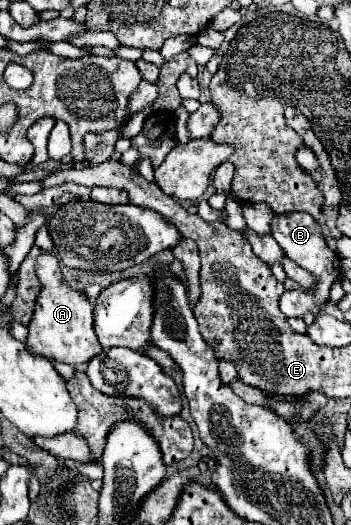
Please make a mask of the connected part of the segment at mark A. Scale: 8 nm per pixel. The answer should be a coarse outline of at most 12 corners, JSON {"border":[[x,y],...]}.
{"border":[[50,253],[26,349],[82,367],[102,351],[94,303]]}

